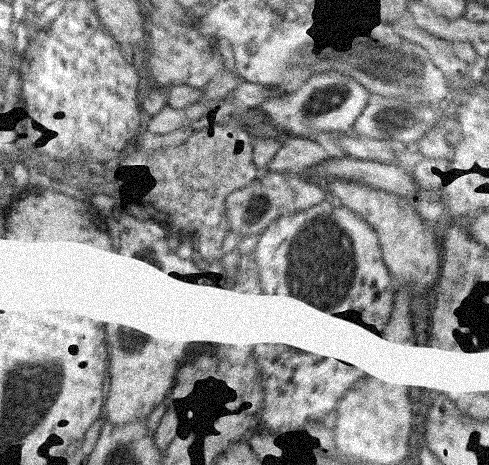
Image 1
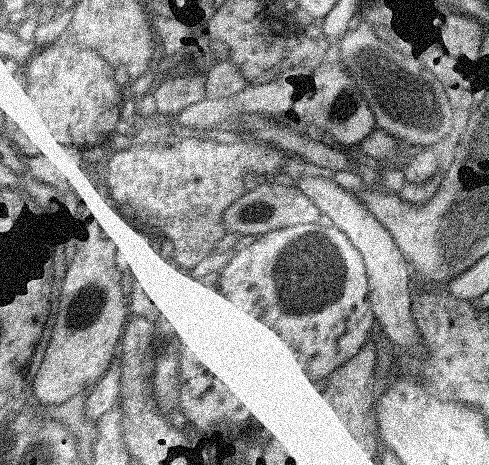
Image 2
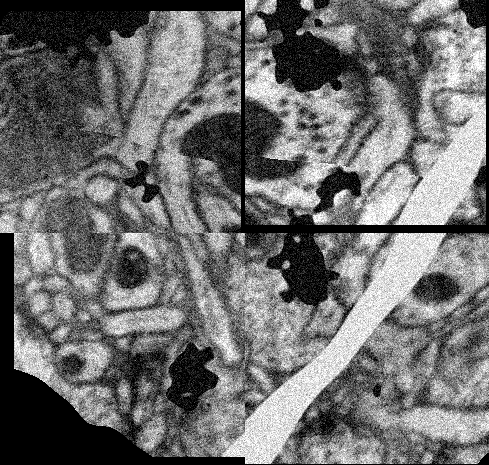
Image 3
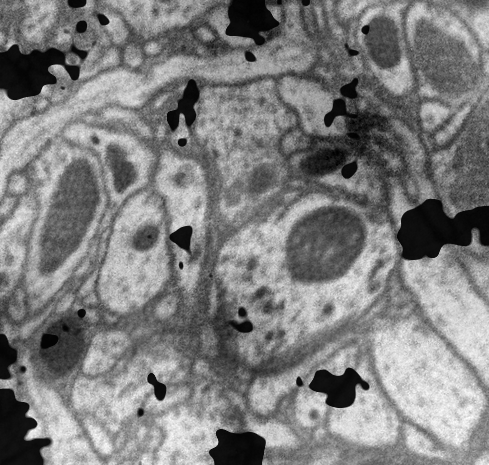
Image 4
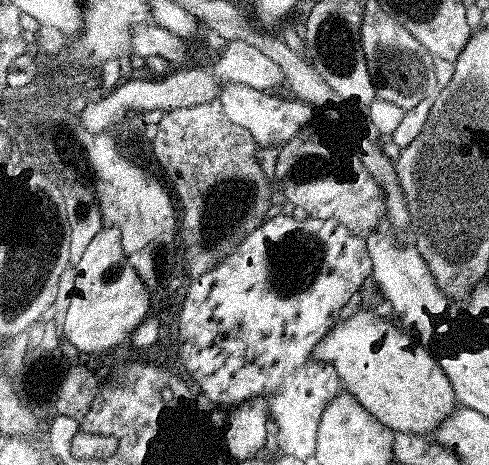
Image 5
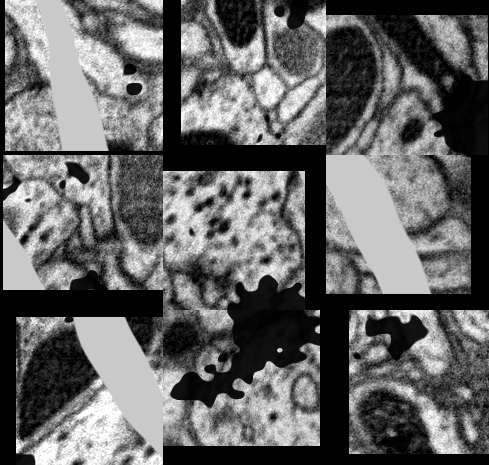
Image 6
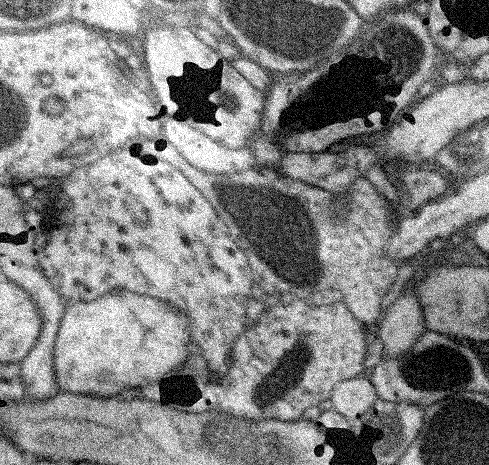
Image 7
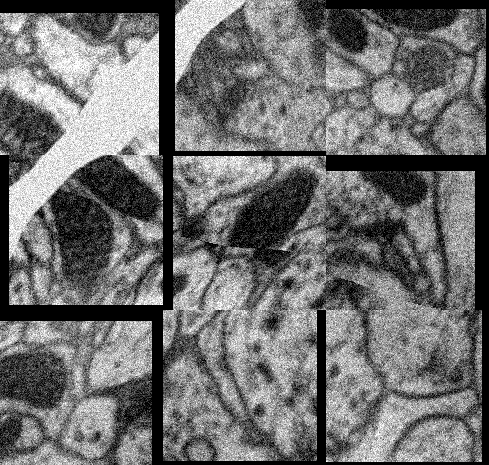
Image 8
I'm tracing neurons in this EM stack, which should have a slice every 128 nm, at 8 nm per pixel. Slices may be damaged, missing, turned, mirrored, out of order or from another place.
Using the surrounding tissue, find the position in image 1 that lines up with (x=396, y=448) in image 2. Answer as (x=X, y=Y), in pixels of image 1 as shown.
(x=432, y=459)

